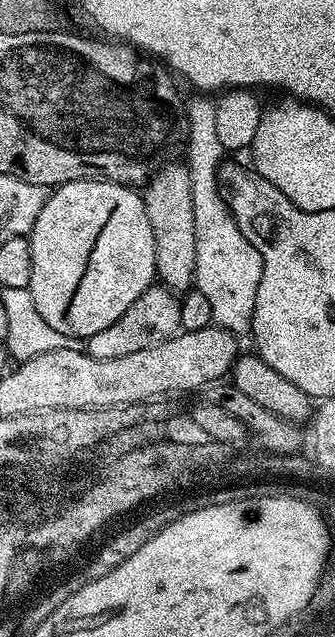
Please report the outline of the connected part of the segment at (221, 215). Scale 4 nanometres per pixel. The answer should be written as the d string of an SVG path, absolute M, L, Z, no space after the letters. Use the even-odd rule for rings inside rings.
M195 95L186 102L187 159L193 194L193 227L195 233L194 286L208 298L213 310L212 322L236 335L248 334L256 311L257 288L263 272L263 258L246 241L233 221L231 210L219 194L218 170L225 150L216 132L215 103L205 95Z

